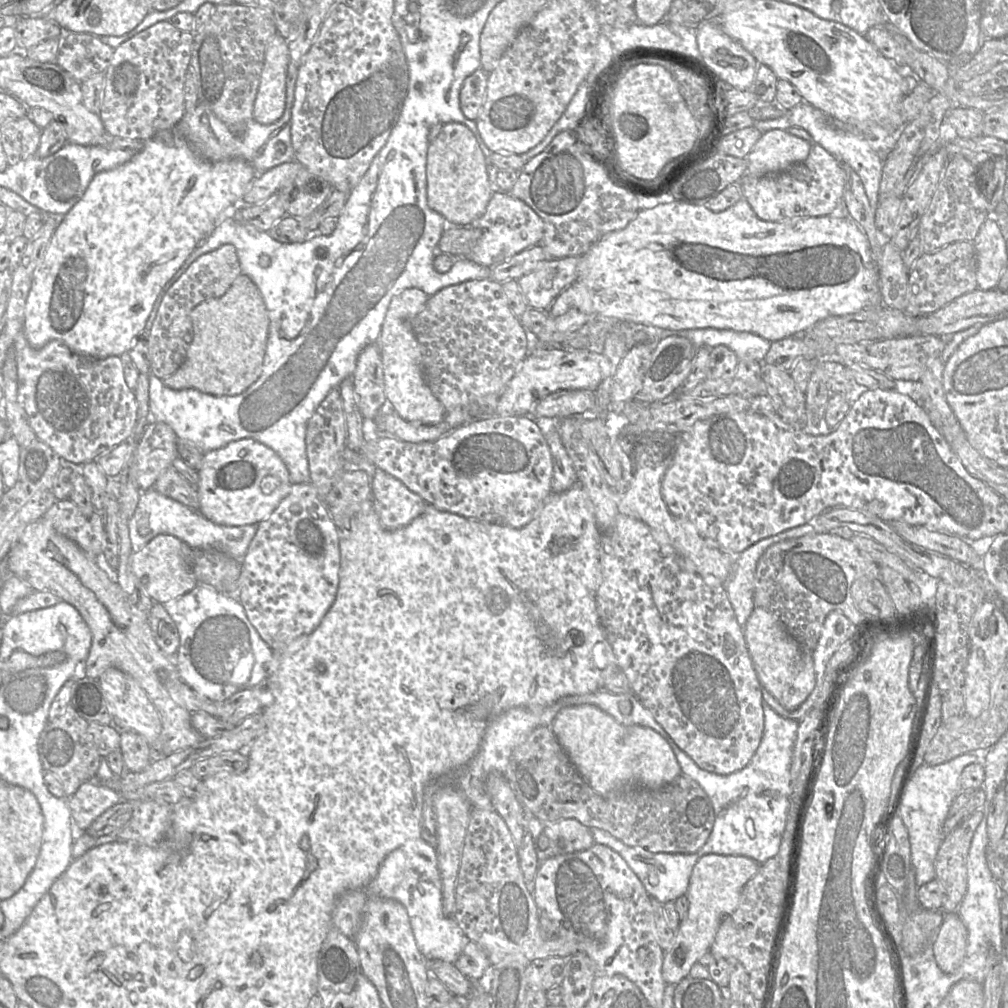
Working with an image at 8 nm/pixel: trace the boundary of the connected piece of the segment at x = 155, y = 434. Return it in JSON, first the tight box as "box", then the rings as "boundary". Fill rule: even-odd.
{"box":[135,423,178,490],"boundary":[[[149,423],[135,449],[137,483],[140,490],[151,490],[159,476],[171,467],[178,455],[178,436],[166,423]]]}

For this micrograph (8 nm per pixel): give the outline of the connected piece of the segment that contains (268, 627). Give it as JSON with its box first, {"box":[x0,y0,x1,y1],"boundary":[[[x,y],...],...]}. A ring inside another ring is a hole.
{"box":[236,482,339,652],"boundary":[[[311,482],[294,483],[274,511],[257,525],[256,534],[243,557],[236,599],[260,637],[275,652],[313,632],[335,602],[339,587],[339,530]]]}

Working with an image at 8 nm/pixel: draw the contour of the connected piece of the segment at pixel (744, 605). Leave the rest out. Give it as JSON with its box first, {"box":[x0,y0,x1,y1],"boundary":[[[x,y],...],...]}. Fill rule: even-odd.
{"box":[724,523,817,628],"boundary":[[[809,523],[800,525],[754,543],[739,555],[734,556],[731,574],[724,587],[738,624],[743,628],[755,608],[754,583],[759,558],[771,545],[817,533]]]}

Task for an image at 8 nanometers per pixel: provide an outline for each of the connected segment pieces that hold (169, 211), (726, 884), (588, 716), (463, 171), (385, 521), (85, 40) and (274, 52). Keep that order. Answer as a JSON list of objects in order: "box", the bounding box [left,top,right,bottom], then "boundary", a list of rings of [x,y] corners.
[{"box":[24,129,257,359],"boundary":[[[175,129],[160,131],[146,139],[143,150],[129,162],[112,170],[97,173],[82,198],[64,215],[56,227],[43,261],[34,270],[24,315],[24,335],[29,345],[34,349],[40,349],[51,340],[61,340],[74,351],[93,358],[103,359],[110,356],[128,355],[134,341],[144,330],[162,288],[177,272],[189,254],[207,238],[218,224],[230,216],[230,210],[237,204],[243,204],[242,197],[257,175],[253,166],[241,158],[218,162],[203,159]]]},{"box":[662,854,760,985],"boundary":[[[718,854],[704,855],[697,861],[686,893],[689,901],[687,916],[680,922],[671,948],[664,954],[662,977],[666,984],[676,985],[689,976],[691,967],[710,950],[720,923],[736,910],[743,887],[760,865],[746,856]]]},{"box":[551,705,682,796],"boundary":[[[595,705],[563,707],[551,727],[572,765],[601,796],[629,785],[661,788],[682,774],[675,754],[659,733],[644,726],[622,725]]]},{"box":[427,122,493,226],"boundary":[[[457,122],[444,124],[427,153],[427,202],[450,226],[470,226],[484,213],[493,192],[485,157],[472,131]]]},{"box":[371,469,428,530],"boundary":[[[376,469],[371,479],[371,491],[373,511],[387,530],[409,525],[428,508],[420,496],[381,469]]]},{"box":[56,30,114,82],"boundary":[[[63,30],[56,63],[82,82],[92,75],[105,74],[114,51],[97,35]]]},{"box":[253,33,290,125],"boundary":[[[279,33],[269,41],[254,102],[253,119],[263,125],[278,121],[285,110],[286,74],[290,61],[288,42]]]}]

